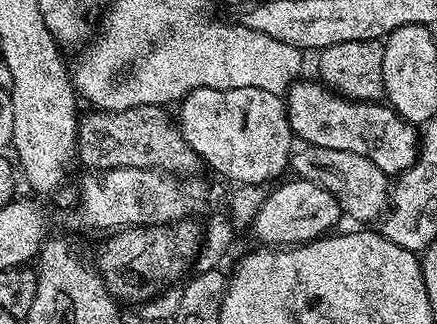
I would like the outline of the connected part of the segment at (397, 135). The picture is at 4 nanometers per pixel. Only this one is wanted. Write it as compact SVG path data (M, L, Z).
M298 80L284 95L289 127L306 146L339 148L339 152L355 152L365 156L384 174L400 176L415 164L419 149L419 130L393 113L392 106L381 102L353 102L329 89L320 81Z

